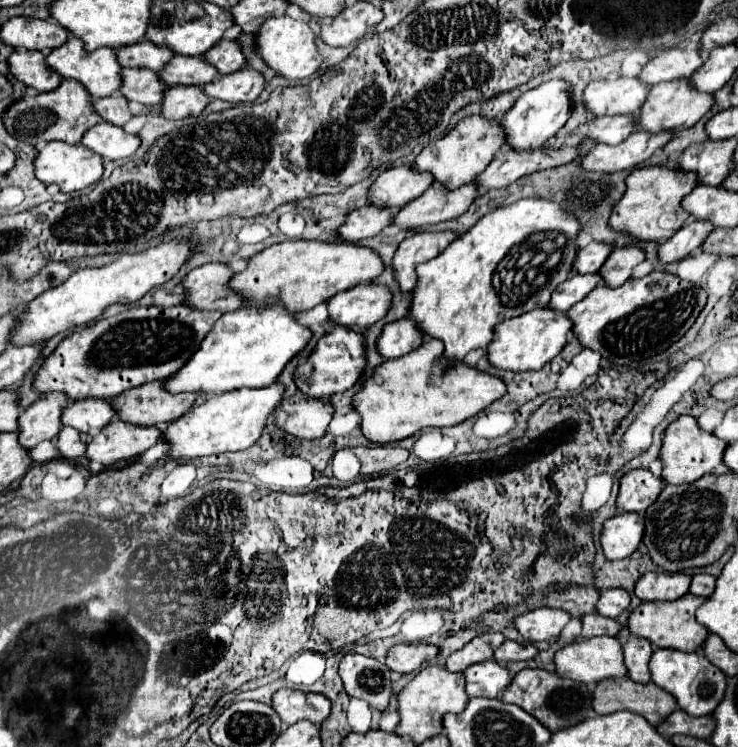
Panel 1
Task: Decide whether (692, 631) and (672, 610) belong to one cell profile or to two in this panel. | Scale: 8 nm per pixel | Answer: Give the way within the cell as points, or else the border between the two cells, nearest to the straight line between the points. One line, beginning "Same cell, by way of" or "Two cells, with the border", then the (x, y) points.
Same cell, by way of (686, 633), (666, 631)

